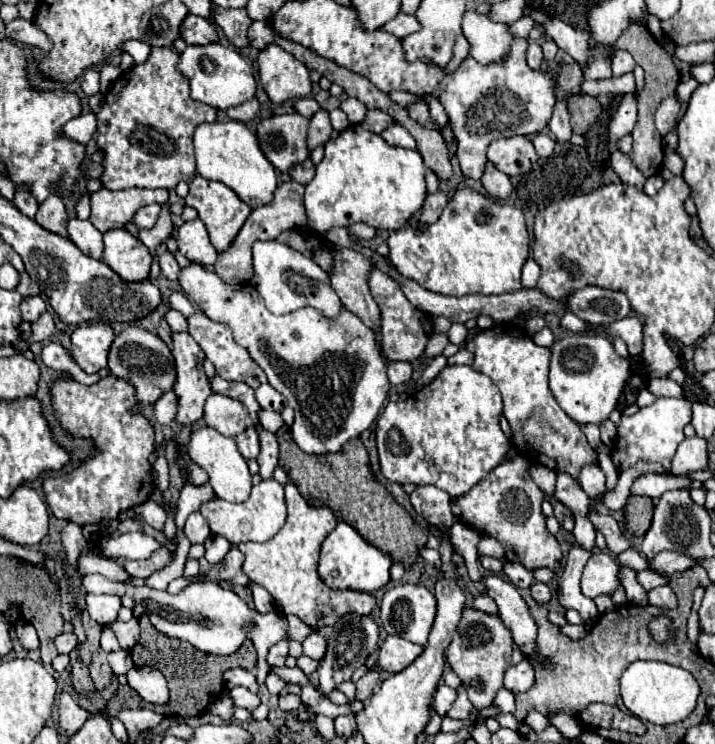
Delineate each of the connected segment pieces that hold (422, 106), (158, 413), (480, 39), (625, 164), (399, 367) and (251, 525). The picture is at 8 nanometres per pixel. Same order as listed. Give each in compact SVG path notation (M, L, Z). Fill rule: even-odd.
M418 100L418 102L410 104L410 106L408 106L408 110L410 110L410 116L414 116L418 122L422 122L422 124L426 124L426 126L430 126L430 128L436 128L436 126L434 126L434 122L430 120L428 104L426 104L424 100Z
M164 392L156 402L154 402L154 416L158 424L170 424L176 418L176 402L178 398L174 392Z
M464 12L462 32L470 42L470 56L480 64L490 64L506 56L512 36L506 32L506 24L492 22L486 14Z
M614 150L612 156L610 156L610 162L612 162L612 168L614 168L614 172L620 176L622 182L626 182L626 184L634 184L638 190L642 190L646 178L644 178L642 172L634 166L634 162L630 160L628 154Z
M388 362L388 378L392 386L400 386L410 382L412 378L412 364L410 362Z
M262 480L252 488L252 494L246 502L228 502L222 498L214 498L206 502L200 512L206 516L212 534L224 536L230 544L240 544L240 542L266 542L270 536L274 536L284 520L286 520L286 502L284 502L284 486L278 484L276 480Z

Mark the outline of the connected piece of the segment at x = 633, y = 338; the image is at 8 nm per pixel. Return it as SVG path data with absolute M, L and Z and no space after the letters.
M628 316L622 318L614 324L608 326L606 330L610 336L620 336L628 344L630 356L640 356L642 354L642 320L638 316Z

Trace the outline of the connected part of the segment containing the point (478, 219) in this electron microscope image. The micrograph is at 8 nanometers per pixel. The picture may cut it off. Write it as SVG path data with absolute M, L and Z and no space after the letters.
M470 186L454 192L434 224L412 222L408 228L390 232L386 244L390 248L388 258L402 276L416 280L430 292L448 296L488 296L518 290L522 286L520 270L530 250L522 210L486 198Z

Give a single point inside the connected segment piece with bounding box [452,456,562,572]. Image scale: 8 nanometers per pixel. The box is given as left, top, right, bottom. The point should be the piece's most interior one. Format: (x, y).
(505, 504)

